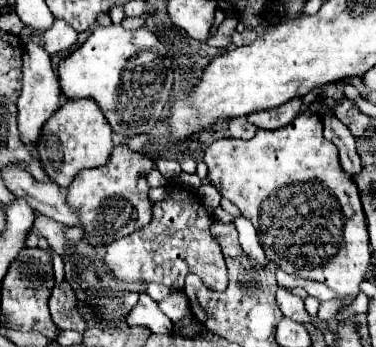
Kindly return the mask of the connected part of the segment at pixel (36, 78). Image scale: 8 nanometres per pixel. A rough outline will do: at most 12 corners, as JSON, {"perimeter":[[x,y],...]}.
{"perimeter":[[23,52],[17,100],[21,140],[37,146],[45,120],[59,110],[61,88],[49,54]]}

